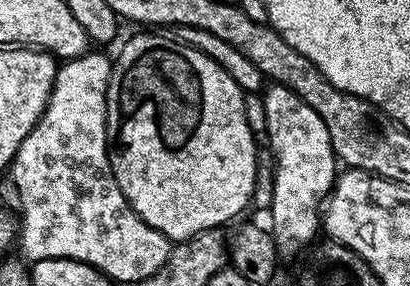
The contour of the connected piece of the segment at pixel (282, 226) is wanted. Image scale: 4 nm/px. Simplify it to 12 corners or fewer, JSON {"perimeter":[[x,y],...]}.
{"perimeter":[[261,93],[279,253],[320,232],[340,164],[320,114]]}

